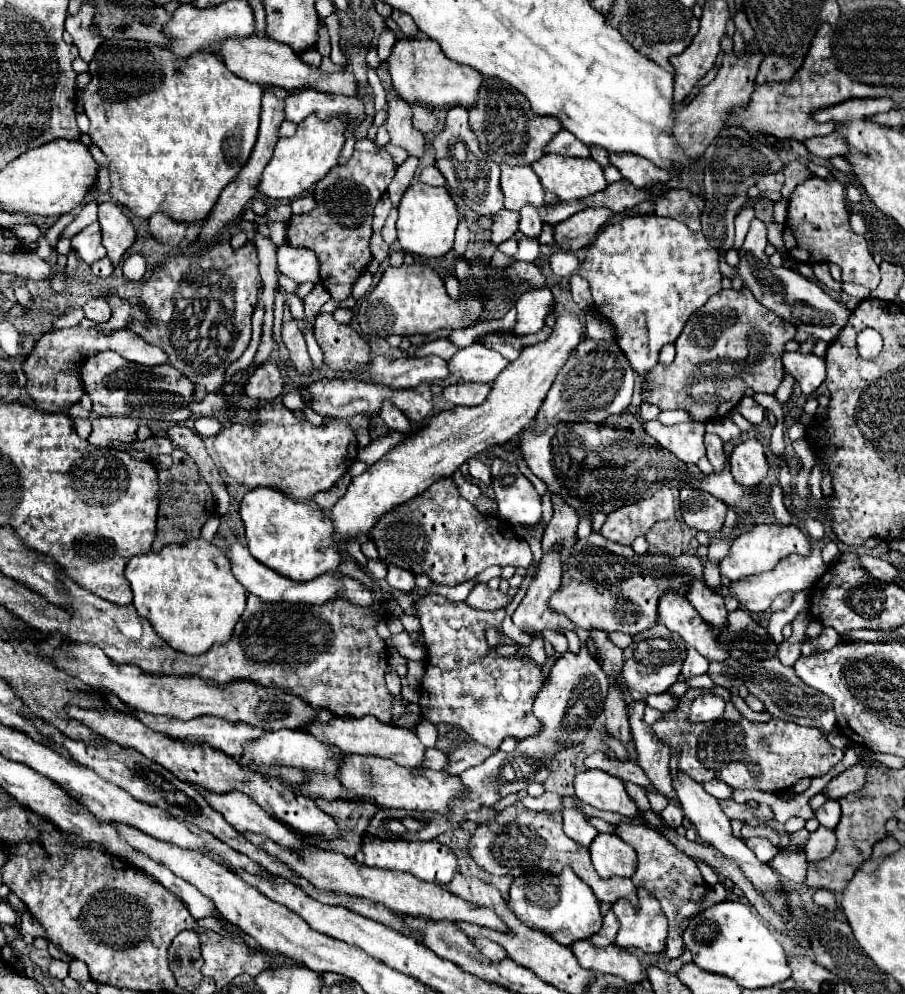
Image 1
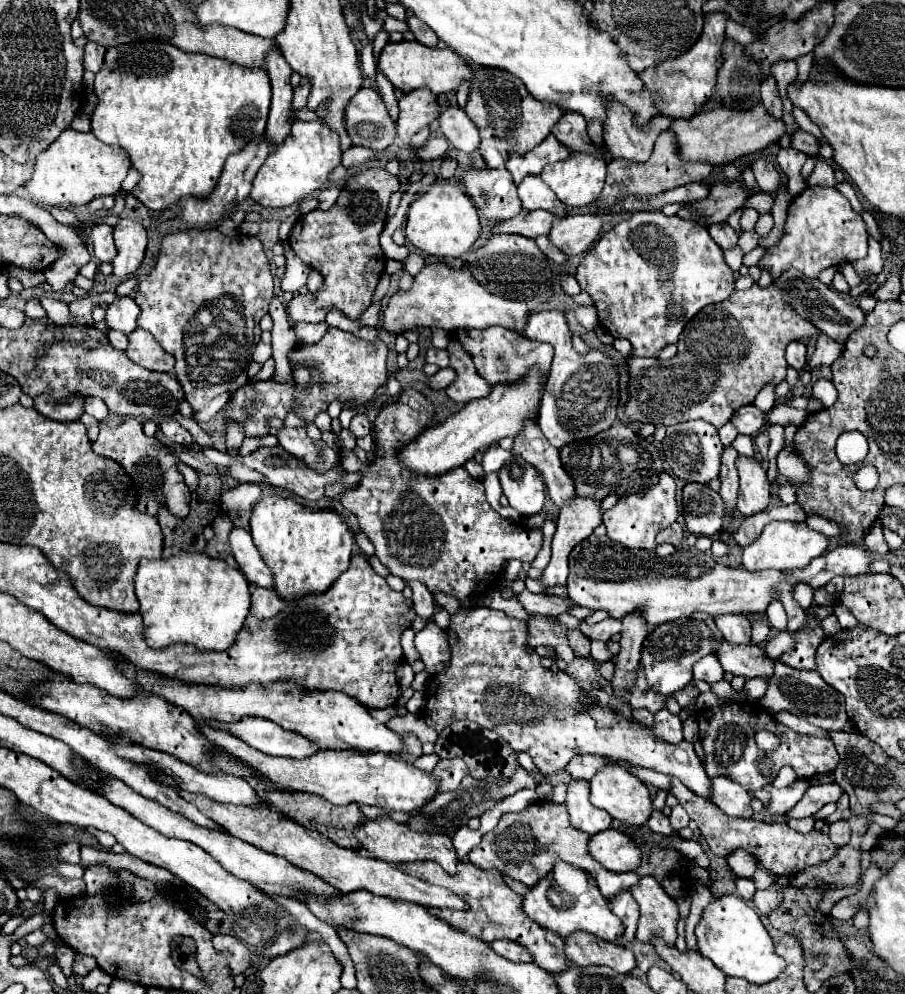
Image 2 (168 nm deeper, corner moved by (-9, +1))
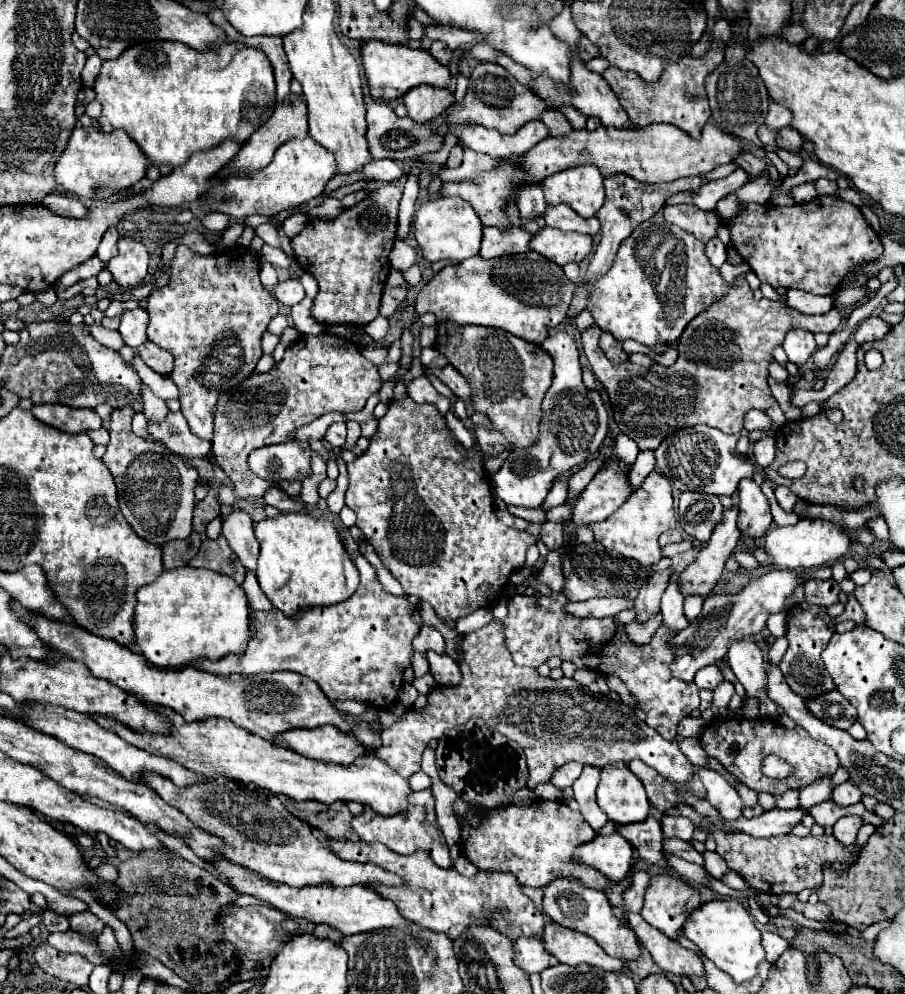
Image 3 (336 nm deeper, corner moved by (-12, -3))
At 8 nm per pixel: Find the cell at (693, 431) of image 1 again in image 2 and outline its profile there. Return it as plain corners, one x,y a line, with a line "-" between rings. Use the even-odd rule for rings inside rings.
685,421
685,423
677,423
667,427
667,435
661,443
661,451
663,451
663,459
665,459
665,471
681,477
683,481
691,483
709,483
711,479
719,477
719,453
721,453
723,445
719,441
717,429
707,423
707,421

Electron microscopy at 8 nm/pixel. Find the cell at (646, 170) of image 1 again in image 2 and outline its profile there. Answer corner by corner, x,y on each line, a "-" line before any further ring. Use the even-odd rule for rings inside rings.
611,105
611,113
607,113
607,125
603,125
605,147
611,159
629,159
629,161
647,161
653,153
653,143
657,133
669,129
673,117
659,117
647,133
639,133
635,125
631,125
631,113
623,109
623,105

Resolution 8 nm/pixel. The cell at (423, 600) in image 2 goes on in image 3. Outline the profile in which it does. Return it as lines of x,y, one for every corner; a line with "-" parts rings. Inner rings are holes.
428,625
422,627
422,631
414,637
412,645
414,645
414,651
418,651
418,653
422,653
422,655
426,655
428,651
444,653
444,637
442,637
438,631
430,629

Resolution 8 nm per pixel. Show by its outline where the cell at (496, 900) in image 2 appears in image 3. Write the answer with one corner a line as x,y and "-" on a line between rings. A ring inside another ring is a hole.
328,839
324,841
324,845
344,861
372,863
390,873
396,873
402,879
400,887
386,887
374,883
370,885
370,889
376,891
380,897
392,901
404,919
420,927
426,927
430,931
446,933
450,939
456,939
458,933
462,933
462,929
470,927
472,923
500,929
510,939
520,935
542,937
544,925
550,923
550,919
534,907
532,899
522,893
522,887
518,885
516,877
510,873
478,871
474,877
464,877
454,867
442,869
434,865
434,861
430,861
430,857
426,857
426,853
422,851
402,857
398,853
390,853
390,849
378,843

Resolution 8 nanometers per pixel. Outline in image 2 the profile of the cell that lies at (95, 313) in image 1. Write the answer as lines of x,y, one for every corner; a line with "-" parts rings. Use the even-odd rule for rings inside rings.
117,297
109,307
105,315
105,323
111,329
117,329
125,335
137,329
137,315
139,315
139,305
131,297

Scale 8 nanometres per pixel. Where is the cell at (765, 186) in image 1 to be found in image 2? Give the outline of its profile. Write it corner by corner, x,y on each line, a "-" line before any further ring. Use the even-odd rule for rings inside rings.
757,159
757,161
753,161
751,169
755,173
755,179
757,179
757,185
761,191
775,193
781,187
781,173
773,167
773,163
769,163
765,159

